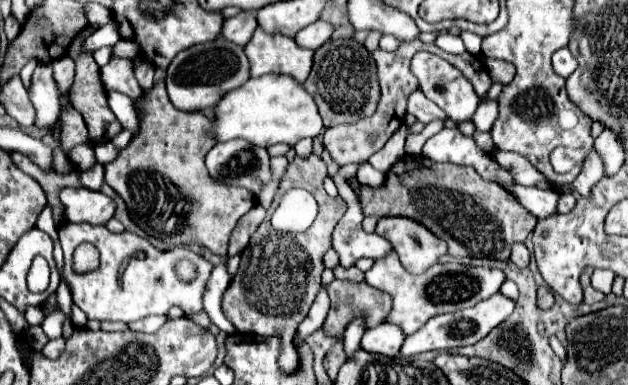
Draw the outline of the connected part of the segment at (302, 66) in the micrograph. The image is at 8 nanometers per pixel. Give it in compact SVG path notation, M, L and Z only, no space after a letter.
M261 28L255 30L251 42L245 46L251 76L263 74L287 74L303 84L311 70L313 52L299 48L293 38L283 34L265 34Z

